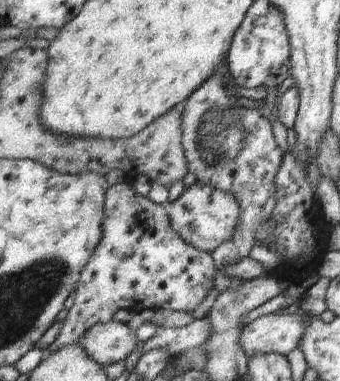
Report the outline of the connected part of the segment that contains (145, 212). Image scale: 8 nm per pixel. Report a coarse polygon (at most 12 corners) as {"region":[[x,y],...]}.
{"region":[[106,190],[102,239],[42,359],[120,309],[193,312],[211,254],[165,205]]}

